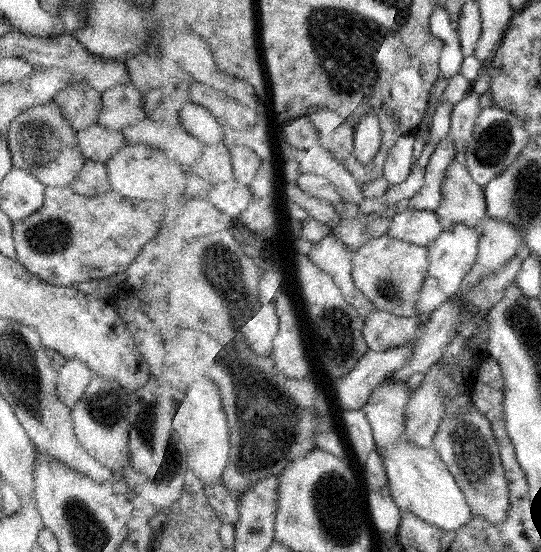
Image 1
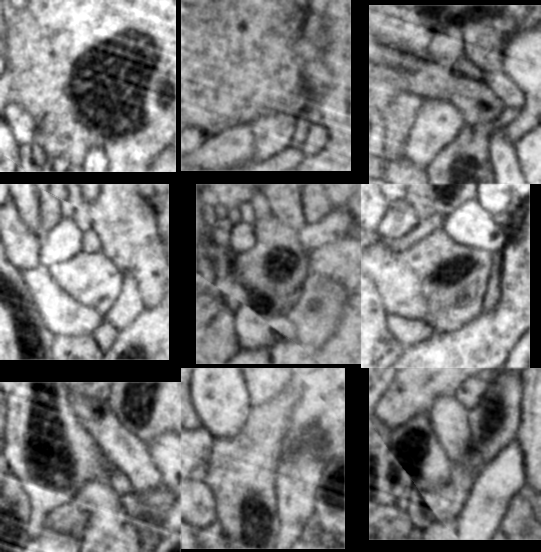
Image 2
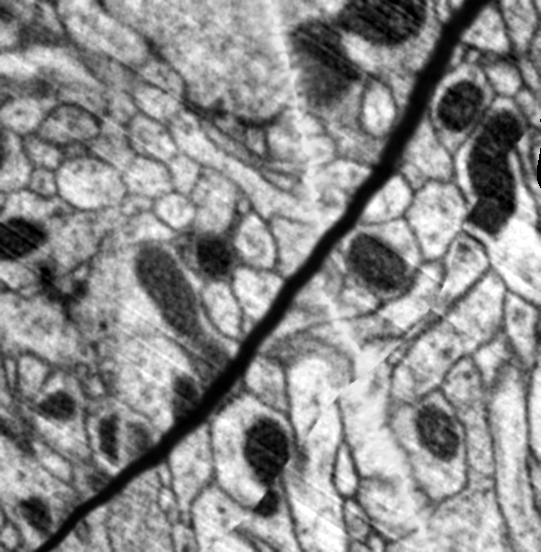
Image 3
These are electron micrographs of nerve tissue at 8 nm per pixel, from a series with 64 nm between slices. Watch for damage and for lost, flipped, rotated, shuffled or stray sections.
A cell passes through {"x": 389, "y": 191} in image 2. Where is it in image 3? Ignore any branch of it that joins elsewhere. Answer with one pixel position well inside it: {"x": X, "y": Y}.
{"x": 40, "y": 154}

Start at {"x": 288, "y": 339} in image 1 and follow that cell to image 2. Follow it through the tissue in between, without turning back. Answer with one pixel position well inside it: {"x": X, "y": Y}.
{"x": 222, "y": 401}

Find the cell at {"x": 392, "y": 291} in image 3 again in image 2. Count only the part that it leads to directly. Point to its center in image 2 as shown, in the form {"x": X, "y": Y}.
{"x": 90, "y": 279}

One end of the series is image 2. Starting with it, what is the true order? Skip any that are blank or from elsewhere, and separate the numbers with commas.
2, 1, 3

